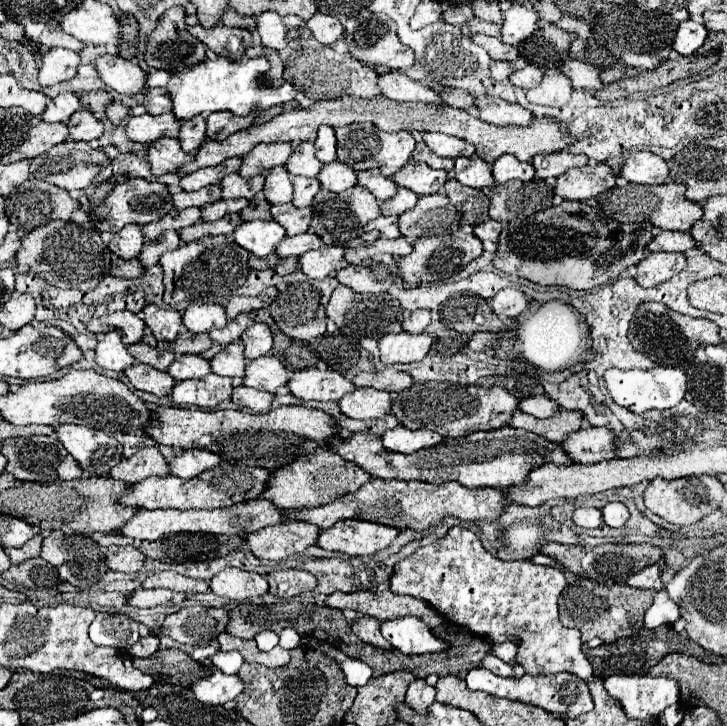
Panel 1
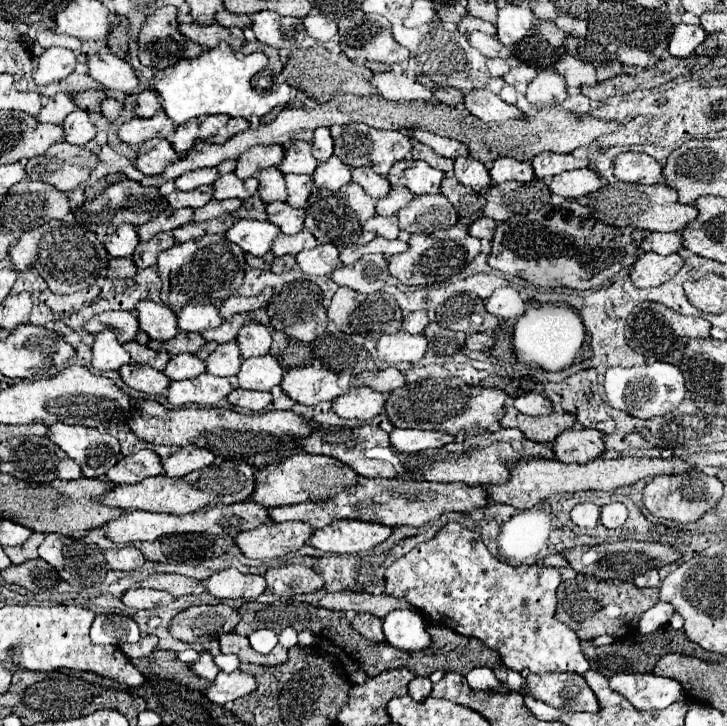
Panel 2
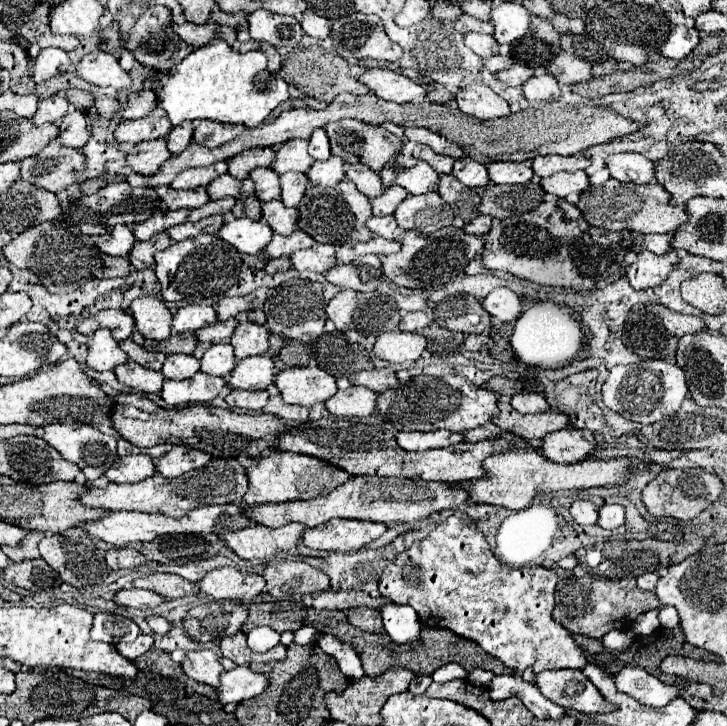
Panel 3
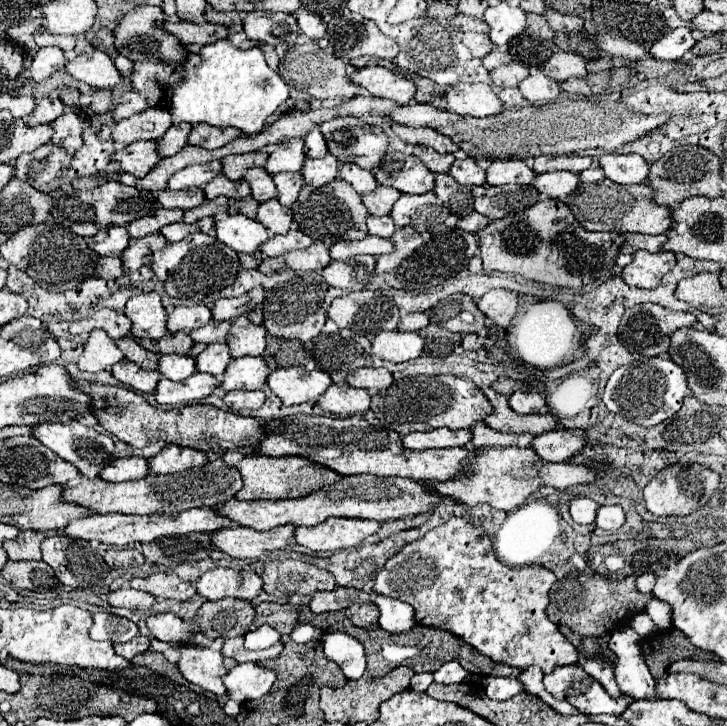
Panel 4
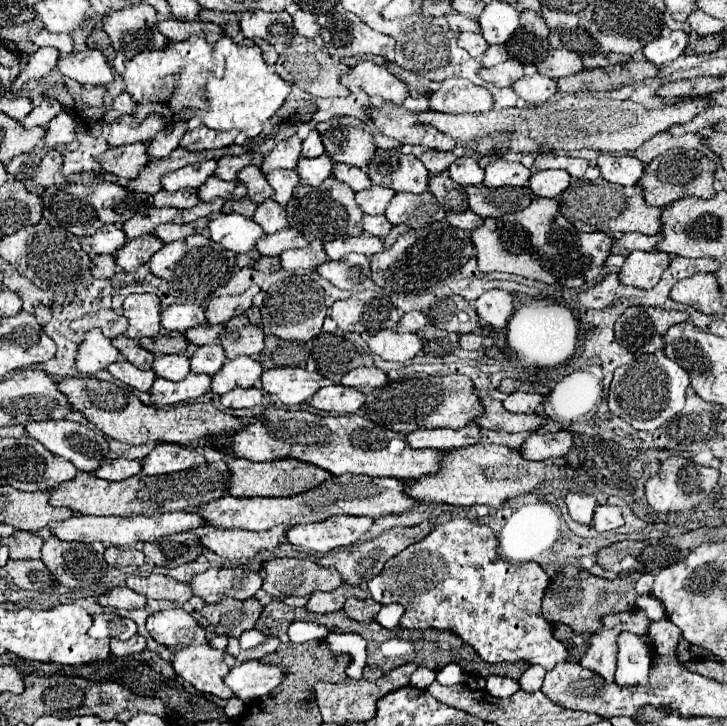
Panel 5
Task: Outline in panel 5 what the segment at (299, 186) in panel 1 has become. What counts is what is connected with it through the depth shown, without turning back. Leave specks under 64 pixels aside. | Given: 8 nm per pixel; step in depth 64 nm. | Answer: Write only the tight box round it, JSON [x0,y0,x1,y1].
[266,170,300,206]

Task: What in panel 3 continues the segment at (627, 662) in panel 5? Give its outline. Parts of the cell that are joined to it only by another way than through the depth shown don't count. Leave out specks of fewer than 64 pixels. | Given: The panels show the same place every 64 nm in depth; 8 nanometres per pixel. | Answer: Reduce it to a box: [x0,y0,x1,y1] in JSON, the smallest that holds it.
[602,630,680,706]

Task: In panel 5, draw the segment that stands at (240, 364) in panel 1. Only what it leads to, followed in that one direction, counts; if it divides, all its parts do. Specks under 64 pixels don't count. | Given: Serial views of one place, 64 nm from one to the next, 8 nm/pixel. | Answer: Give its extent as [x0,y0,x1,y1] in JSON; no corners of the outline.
[190,344,226,374]

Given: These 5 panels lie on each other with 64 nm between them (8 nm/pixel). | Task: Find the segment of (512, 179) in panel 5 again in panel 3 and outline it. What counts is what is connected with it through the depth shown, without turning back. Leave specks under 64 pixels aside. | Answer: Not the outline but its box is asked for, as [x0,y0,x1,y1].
[488,162,534,184]

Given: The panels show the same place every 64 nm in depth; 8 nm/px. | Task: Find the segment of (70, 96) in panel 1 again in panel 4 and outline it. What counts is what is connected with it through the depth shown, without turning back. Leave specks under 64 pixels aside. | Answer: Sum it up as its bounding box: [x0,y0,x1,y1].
[26,96,64,126]

